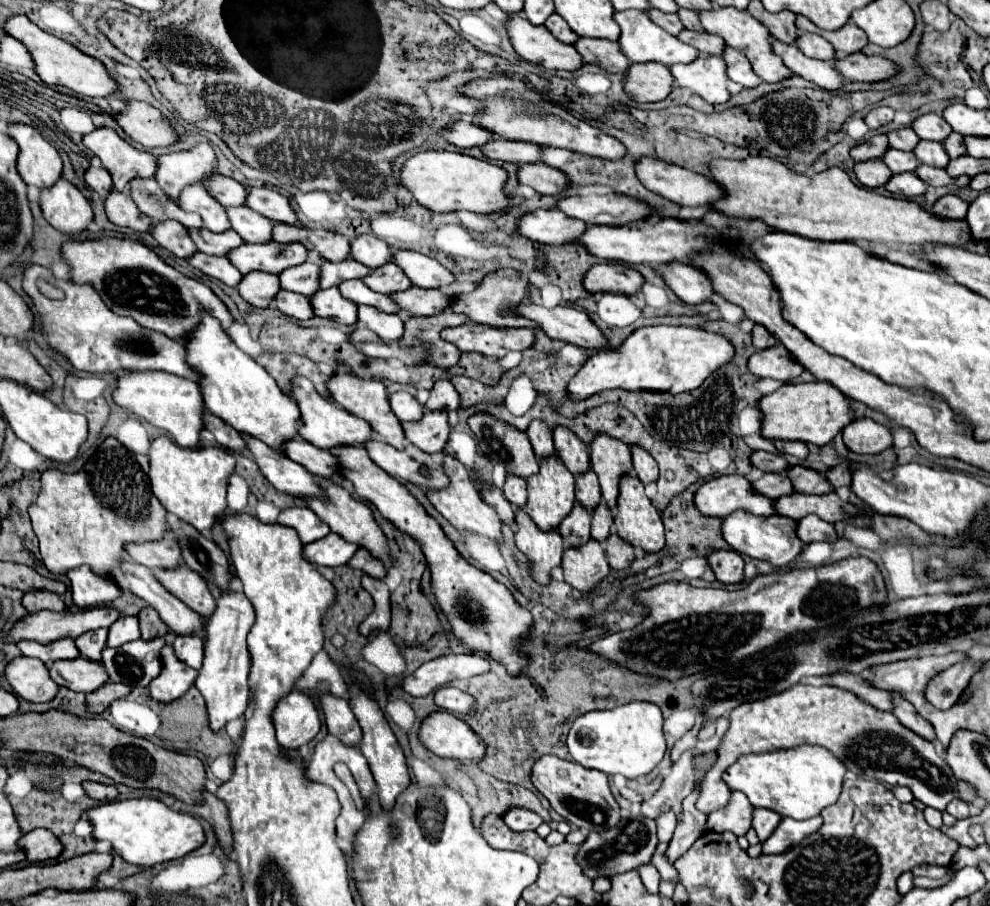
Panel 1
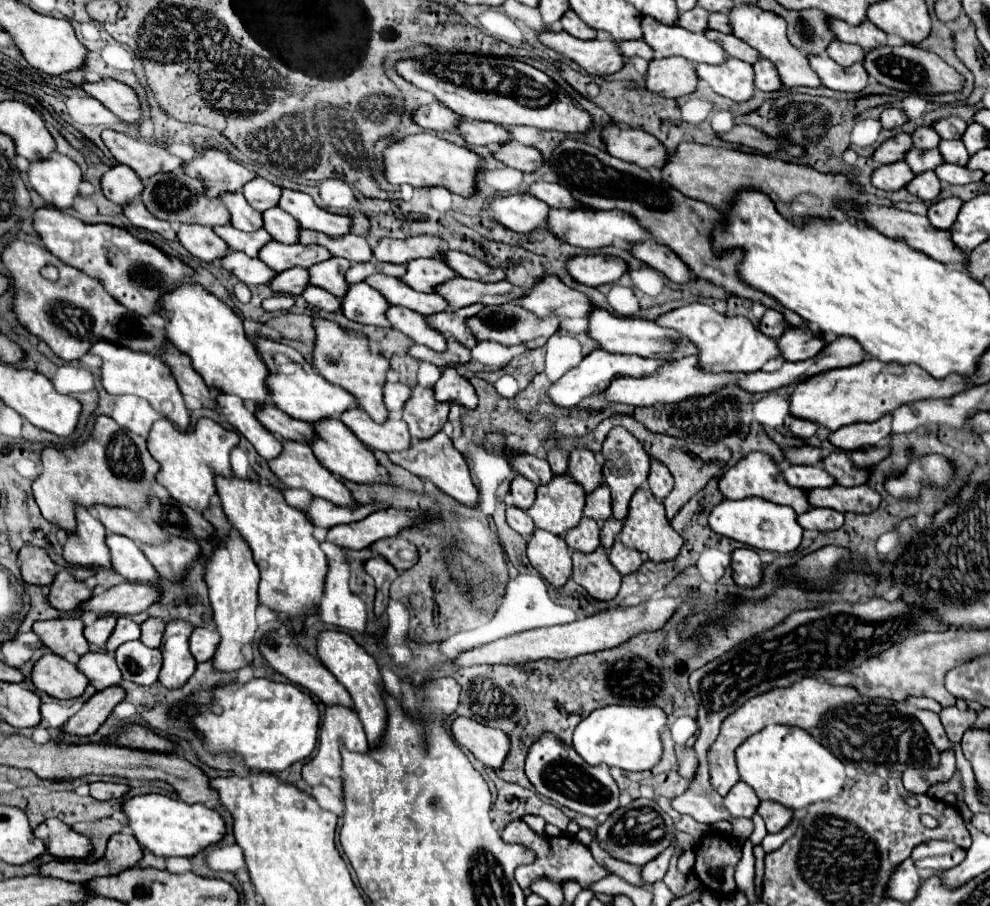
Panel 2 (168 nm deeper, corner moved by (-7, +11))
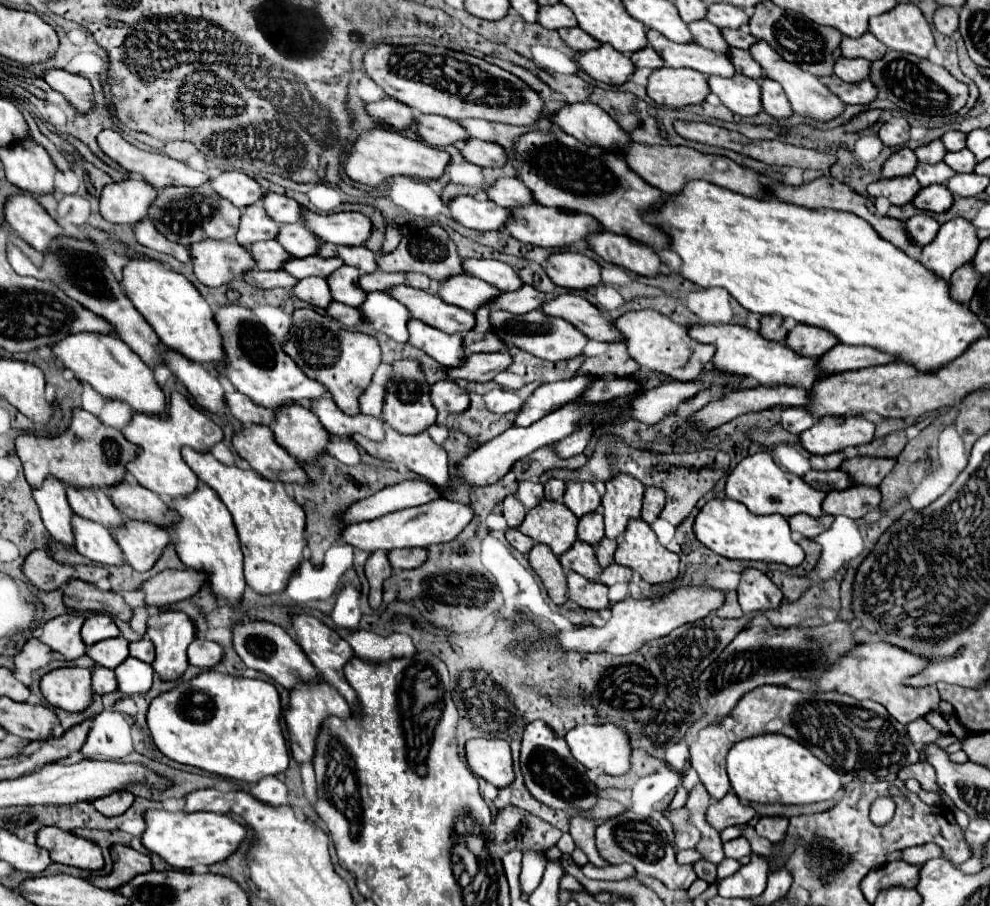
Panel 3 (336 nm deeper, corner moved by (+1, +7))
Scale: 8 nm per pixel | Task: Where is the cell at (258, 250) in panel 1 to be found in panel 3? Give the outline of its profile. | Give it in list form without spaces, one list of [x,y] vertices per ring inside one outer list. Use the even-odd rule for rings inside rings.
[[[305,256],[305,258],[291,258],[283,264],[283,270],[291,276],[299,278],[307,278],[307,276],[321,276],[327,278],[335,268],[339,268],[343,264],[343,260],[339,258],[321,258],[321,256]]]

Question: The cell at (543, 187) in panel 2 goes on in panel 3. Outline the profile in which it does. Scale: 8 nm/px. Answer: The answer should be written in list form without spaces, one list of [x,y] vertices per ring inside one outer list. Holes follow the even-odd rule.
[[[501,178],[495,184],[491,184],[485,190],[485,194],[489,200],[505,208],[523,208],[529,204],[535,204],[533,192],[527,190],[525,184],[519,182],[519,178]]]

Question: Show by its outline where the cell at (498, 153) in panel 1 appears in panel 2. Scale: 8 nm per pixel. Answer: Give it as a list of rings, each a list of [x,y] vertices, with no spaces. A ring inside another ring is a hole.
[[[461,120],[457,134],[463,136],[467,144],[477,144],[477,146],[499,146],[509,140],[507,130],[503,126],[479,120]]]

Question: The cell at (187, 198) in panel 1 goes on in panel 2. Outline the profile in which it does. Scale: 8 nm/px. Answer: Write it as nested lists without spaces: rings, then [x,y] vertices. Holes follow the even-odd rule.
[[[241,192],[223,194],[221,198],[231,212],[231,226],[235,226],[237,230],[243,230],[243,232],[255,232],[255,230],[263,228],[263,214],[257,212],[255,208],[251,208],[251,204],[247,204],[247,200]]]

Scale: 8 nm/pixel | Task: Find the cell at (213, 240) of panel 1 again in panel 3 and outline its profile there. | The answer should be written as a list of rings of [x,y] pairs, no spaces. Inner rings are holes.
[[[261,240],[257,244],[247,246],[247,252],[255,260],[255,268],[259,270],[279,270],[279,264],[289,258],[289,254],[275,240]]]

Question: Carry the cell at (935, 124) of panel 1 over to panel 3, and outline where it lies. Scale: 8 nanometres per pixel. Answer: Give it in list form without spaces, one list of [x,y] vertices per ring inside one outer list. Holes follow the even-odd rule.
[[[951,130],[951,132],[945,132],[941,136],[941,142],[945,144],[945,148],[949,152],[957,152],[957,150],[963,150],[965,148],[965,134],[963,132],[957,132],[957,130]]]

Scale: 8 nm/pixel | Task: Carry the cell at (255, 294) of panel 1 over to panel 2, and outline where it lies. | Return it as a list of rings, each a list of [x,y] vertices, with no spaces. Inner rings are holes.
[[[291,268],[287,272],[277,274],[269,282],[269,286],[275,292],[285,292],[285,294],[293,294],[293,296],[303,294],[303,288],[307,288],[307,284],[309,284],[309,270],[307,268]]]

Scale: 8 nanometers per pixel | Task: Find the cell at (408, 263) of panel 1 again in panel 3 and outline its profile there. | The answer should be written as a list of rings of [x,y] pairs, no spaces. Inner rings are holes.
[[[465,258],[463,260],[463,270],[475,278],[481,278],[487,284],[493,284],[501,292],[511,292],[521,288],[519,276],[513,272],[511,266],[499,262],[499,260],[475,260],[475,258]]]

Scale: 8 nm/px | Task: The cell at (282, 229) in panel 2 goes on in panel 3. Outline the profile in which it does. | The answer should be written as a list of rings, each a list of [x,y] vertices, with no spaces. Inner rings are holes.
[[[299,222],[297,224],[281,224],[279,234],[277,234],[275,240],[287,250],[287,254],[299,256],[299,258],[315,254],[315,248],[321,242],[313,232],[309,232]]]

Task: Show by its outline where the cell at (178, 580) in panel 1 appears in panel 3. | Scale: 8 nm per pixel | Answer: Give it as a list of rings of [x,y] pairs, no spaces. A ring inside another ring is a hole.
[[[127,520],[127,528],[115,532],[115,540],[121,546],[129,566],[137,572],[147,572],[161,558],[171,536],[167,530],[159,530],[151,524]]]

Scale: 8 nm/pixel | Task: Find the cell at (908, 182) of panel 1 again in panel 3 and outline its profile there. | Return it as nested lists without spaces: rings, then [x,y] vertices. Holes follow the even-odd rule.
[[[931,184],[923,186],[911,204],[929,212],[945,212],[953,204],[953,196],[943,184]]]

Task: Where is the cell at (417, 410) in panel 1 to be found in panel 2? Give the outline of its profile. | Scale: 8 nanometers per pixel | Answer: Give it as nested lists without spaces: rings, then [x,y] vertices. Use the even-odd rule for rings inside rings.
[[[387,382],[385,388],[383,388],[383,402],[385,402],[385,406],[389,408],[391,414],[399,414],[409,396],[411,396],[411,388],[407,384]]]

